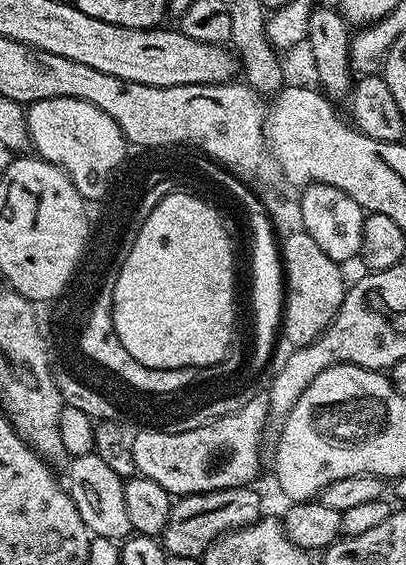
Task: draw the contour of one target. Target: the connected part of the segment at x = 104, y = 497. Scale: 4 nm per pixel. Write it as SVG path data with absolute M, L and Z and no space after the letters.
M95 452L88 455L80 455L79 457L70 457L66 477L64 473L64 485L70 494L72 503L76 503L76 511L80 515L80 519L84 519L84 523L90 528L94 537L103 537L115 543L121 543L131 536L132 530L128 523L128 510L124 504L124 487L125 480L116 475L116 471L112 471L112 467L108 467L108 463L104 463L104 459L100 459Z

